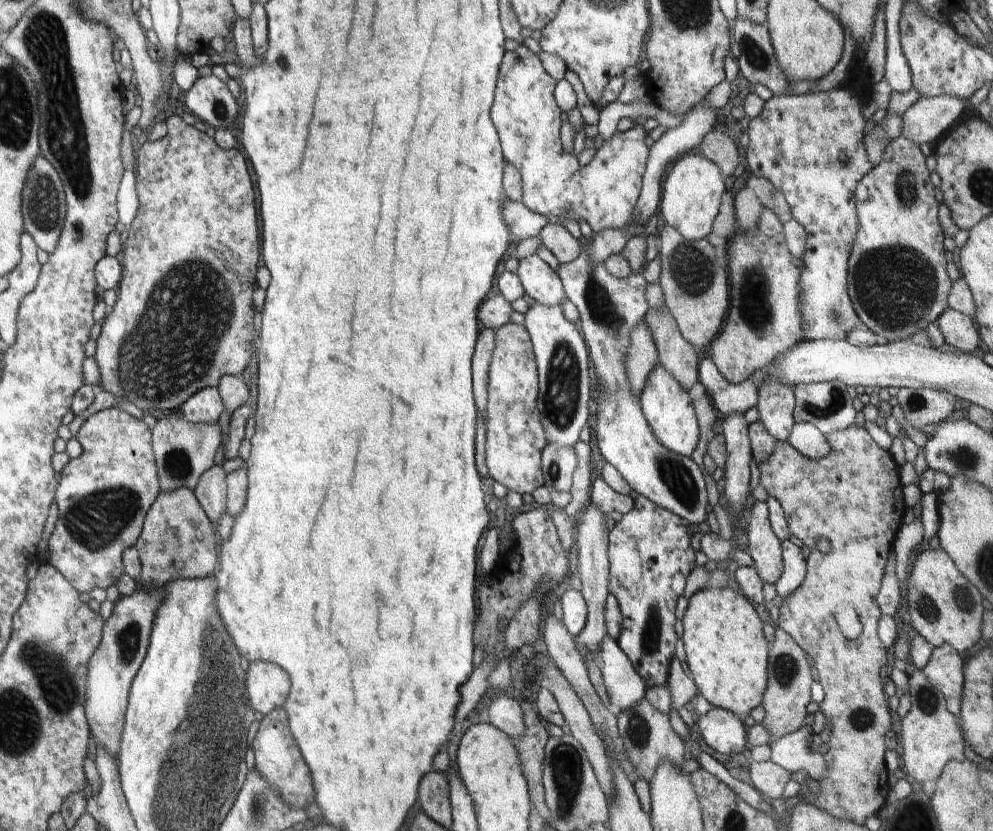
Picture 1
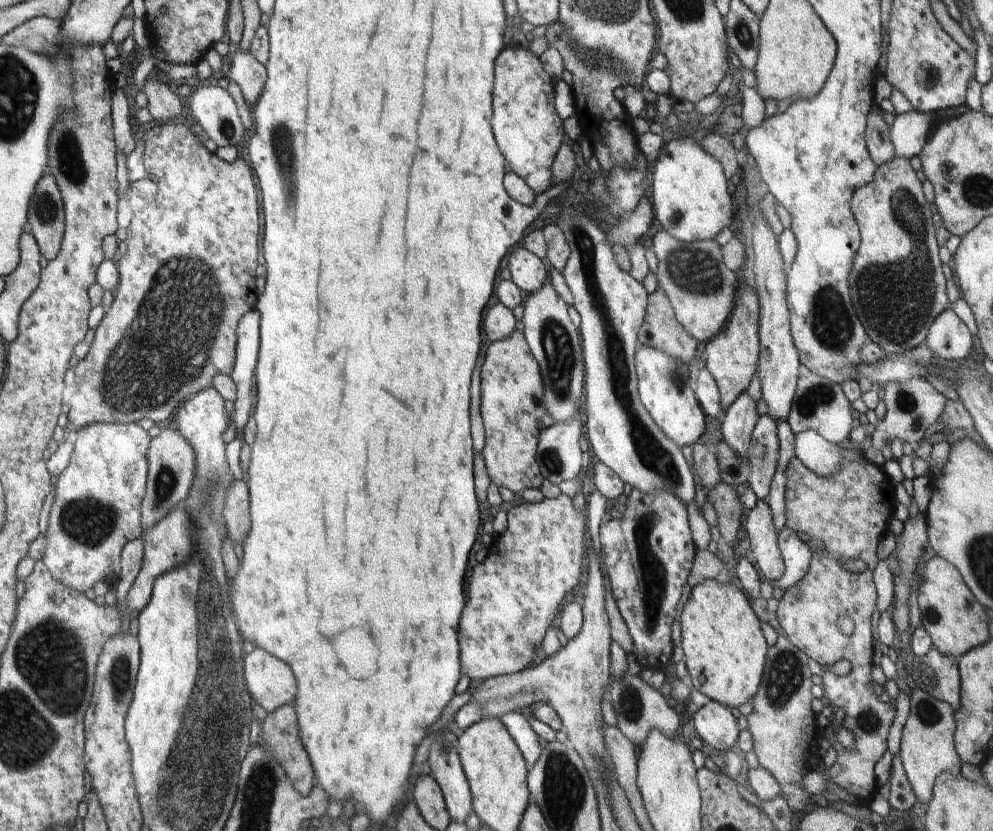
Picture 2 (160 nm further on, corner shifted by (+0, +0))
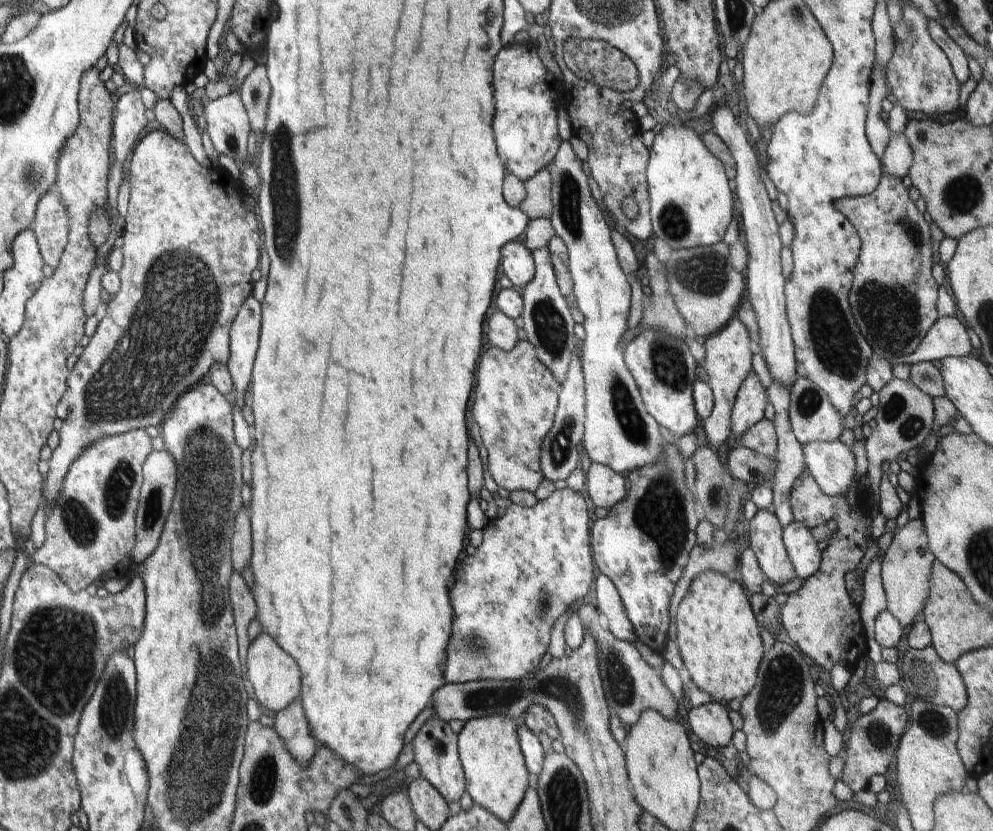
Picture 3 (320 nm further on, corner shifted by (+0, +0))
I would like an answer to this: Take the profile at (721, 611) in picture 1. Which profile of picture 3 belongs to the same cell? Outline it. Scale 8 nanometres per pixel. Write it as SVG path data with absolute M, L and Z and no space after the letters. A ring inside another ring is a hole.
M714 571L701 572L692 579L677 610L676 640L684 666L692 680L714 701L726 704L734 699L742 700L756 684L757 670L766 647L762 643L758 627L748 597L738 581L730 580L725 574Z

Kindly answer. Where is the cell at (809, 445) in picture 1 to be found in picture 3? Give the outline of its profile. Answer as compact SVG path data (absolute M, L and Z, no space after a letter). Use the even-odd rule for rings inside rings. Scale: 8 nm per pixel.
M812 441L802 446L807 470L822 492L831 497L846 495L855 478L852 450L840 441Z

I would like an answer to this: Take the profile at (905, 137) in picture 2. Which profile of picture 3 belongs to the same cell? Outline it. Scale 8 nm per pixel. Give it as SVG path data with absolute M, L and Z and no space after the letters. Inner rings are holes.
M892 135L881 158L883 172L885 170L888 175L902 179L909 174L912 161L913 151L905 135Z

